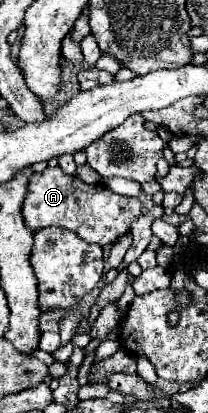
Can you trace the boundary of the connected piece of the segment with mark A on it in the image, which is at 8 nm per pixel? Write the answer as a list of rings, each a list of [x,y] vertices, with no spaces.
[[[58,166],[46,168],[40,174],[32,174],[28,182],[28,194],[22,204],[22,218],[30,232],[60,226],[78,234],[88,244],[108,246],[120,236],[128,234],[130,224],[142,214],[138,198],[126,198],[110,192],[104,184],[86,184],[76,176],[64,174]]]

